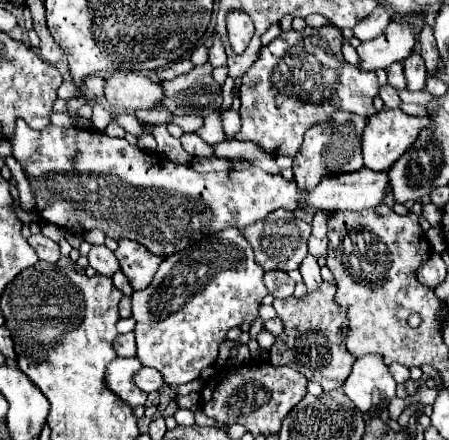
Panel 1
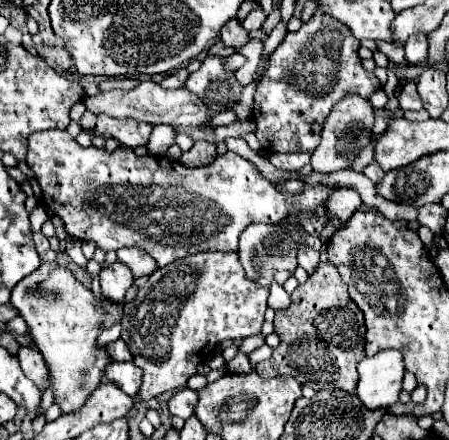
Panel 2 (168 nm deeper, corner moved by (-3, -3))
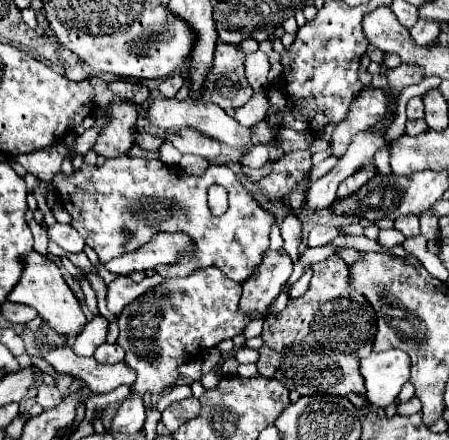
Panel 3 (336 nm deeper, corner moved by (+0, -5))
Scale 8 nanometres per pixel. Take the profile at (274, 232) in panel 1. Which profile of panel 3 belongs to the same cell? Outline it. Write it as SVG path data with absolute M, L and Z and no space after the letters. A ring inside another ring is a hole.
M268 251L264 257L264 275L258 279L248 279L242 285L240 313L252 315L254 311L266 313L268 305L278 297L282 285L292 275L292 259L286 251Z

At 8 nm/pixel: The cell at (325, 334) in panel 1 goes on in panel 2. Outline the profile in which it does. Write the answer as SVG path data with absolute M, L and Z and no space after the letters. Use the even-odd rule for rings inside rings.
M329 261L319 263L317 271L309 275L309 281L291 293L291 305L275 313L273 325L281 343L273 349L271 359L255 367L263 377L295 377L301 385L309 385L315 391L355 391L357 363L365 357L365 323L361 311L349 299L347 283L341 279L337 267Z

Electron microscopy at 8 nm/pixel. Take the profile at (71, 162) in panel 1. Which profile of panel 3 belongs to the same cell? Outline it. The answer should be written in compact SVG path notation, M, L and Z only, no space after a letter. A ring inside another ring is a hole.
M118 157L108 159L102 167L84 165L72 175L56 173L52 185L72 217L72 227L98 253L100 263L140 249L160 231L184 231L194 239L196 255L174 265L176 277L192 275L204 267L218 267L232 281L244 283L268 251L274 217L254 201L228 165L210 165L204 177L192 177L180 167L168 167L156 159ZM214 183L226 187L230 199L228 211L222 217L212 215L206 201L208 187ZM124 229L132 231L134 237L130 241L124 239Z

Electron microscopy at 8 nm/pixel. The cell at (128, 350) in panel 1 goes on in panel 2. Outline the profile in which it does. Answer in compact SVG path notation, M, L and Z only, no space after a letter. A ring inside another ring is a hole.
M121 339L115 341L115 343L109 343L107 347L109 347L109 355L111 355L113 361L131 361L131 359L133 359L129 347L127 347L125 341L121 341Z

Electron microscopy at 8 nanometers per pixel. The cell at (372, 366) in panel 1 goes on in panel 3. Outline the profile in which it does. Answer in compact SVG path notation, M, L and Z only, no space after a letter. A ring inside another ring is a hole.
M388 349L382 353L372 351L360 361L360 373L366 383L366 399L378 407L388 407L398 397L402 385L410 379L410 357L402 349Z

